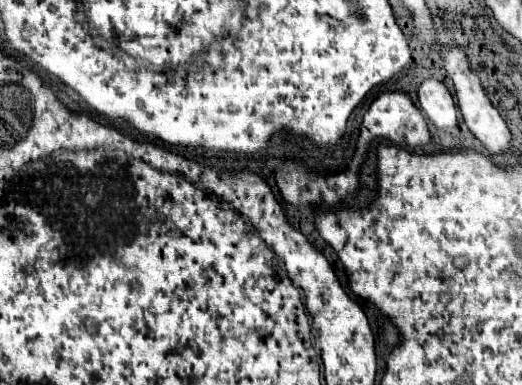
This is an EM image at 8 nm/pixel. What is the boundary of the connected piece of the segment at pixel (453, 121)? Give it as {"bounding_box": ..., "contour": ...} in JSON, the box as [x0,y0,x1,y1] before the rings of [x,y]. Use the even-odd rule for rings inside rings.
{"bounding_box":[417,78,457,132],"contour":[[[429,78],[419,86],[417,94],[421,110],[439,130],[451,132],[457,128],[457,108],[443,82]]]}

